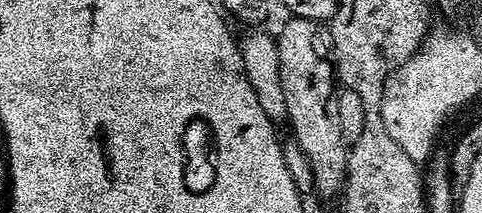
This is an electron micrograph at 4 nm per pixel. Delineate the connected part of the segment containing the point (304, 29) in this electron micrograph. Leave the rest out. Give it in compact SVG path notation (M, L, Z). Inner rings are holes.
M292 16L276 36L282 70L282 90L286 93L287 127L292 127L291 139L298 142L314 169L315 195L339 197L348 173L349 145L344 143L338 127L338 102L334 85L332 34L327 23Z

